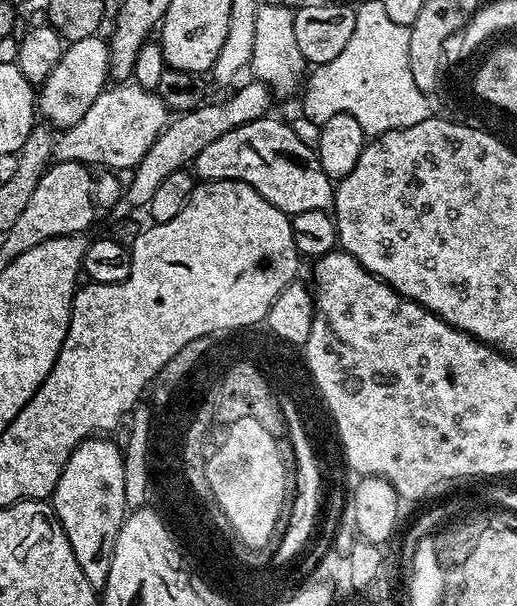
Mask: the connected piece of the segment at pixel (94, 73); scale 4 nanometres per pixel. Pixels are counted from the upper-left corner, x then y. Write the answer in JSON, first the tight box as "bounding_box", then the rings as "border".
{"bounding_box":[36,35,110,130],"border":[[[100,35],[72,41],[64,49],[50,76],[40,85],[36,107],[54,129],[64,130],[79,122],[79,118],[83,118],[83,114],[91,110],[91,102],[99,98],[99,94],[105,91],[110,80],[108,43]]]}

